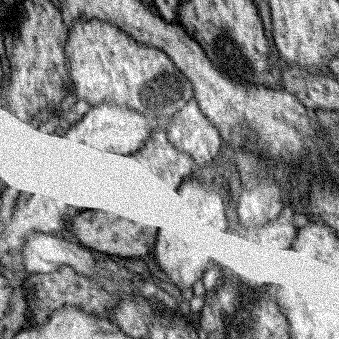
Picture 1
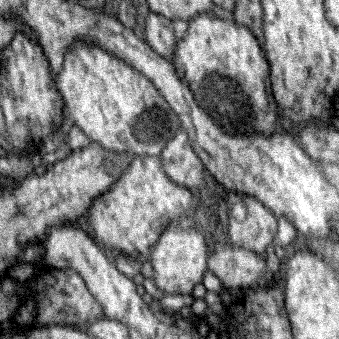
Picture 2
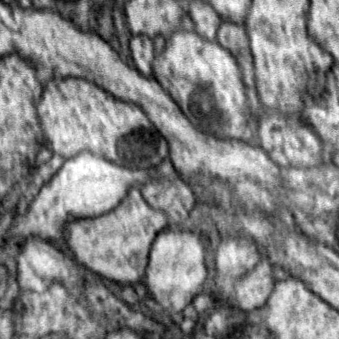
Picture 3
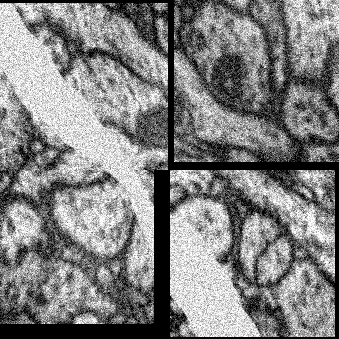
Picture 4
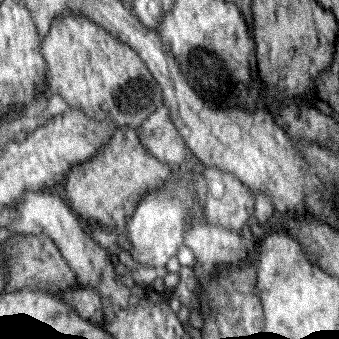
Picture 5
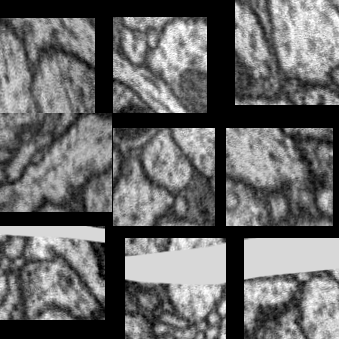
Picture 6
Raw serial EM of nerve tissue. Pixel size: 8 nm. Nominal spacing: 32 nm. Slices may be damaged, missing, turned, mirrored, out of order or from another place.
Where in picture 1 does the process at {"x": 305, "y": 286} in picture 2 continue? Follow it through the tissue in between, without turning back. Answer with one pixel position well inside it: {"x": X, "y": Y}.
{"x": 327, "y": 319}

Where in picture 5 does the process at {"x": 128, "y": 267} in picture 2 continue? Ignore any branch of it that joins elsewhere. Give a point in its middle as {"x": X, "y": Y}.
{"x": 106, "y": 238}

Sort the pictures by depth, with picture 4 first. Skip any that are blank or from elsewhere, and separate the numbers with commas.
4, 3, 1, 6, 5, 2

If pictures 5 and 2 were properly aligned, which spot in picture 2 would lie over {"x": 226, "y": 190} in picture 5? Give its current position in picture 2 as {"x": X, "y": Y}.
{"x": 248, "y": 213}

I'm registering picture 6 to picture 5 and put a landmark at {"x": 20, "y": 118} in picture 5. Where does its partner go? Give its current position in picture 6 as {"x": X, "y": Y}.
{"x": 35, "y": 138}

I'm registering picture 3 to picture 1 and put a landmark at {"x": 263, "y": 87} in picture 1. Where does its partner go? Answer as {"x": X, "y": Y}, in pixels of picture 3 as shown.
{"x": 238, "y": 143}

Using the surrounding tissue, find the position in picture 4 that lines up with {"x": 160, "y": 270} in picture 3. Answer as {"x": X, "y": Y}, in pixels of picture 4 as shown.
{"x": 137, "y": 247}

